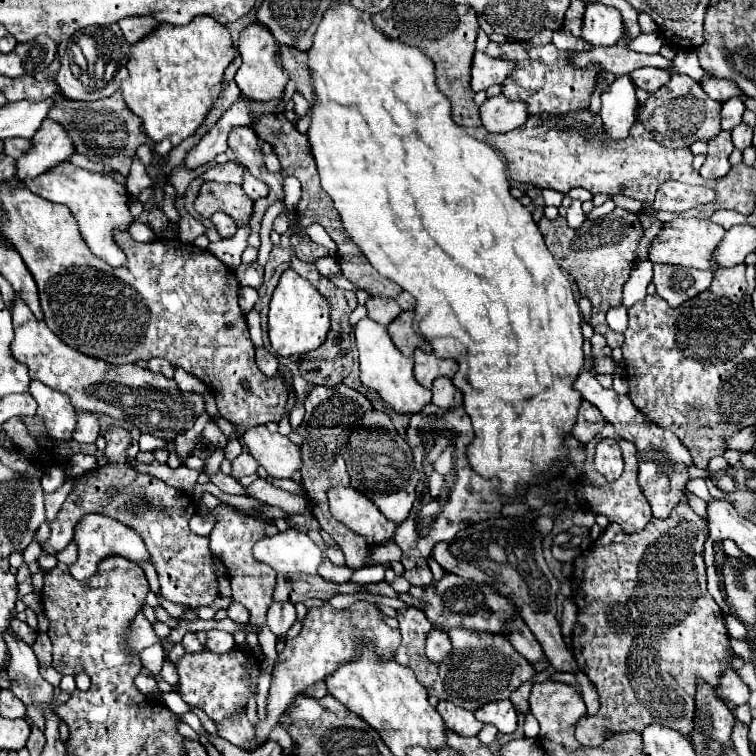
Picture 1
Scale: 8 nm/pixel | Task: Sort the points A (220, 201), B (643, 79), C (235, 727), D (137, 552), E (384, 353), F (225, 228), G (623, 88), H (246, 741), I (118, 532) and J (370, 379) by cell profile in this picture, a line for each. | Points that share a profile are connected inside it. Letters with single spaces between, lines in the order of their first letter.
A
B
C H
D I
E J
F
G

